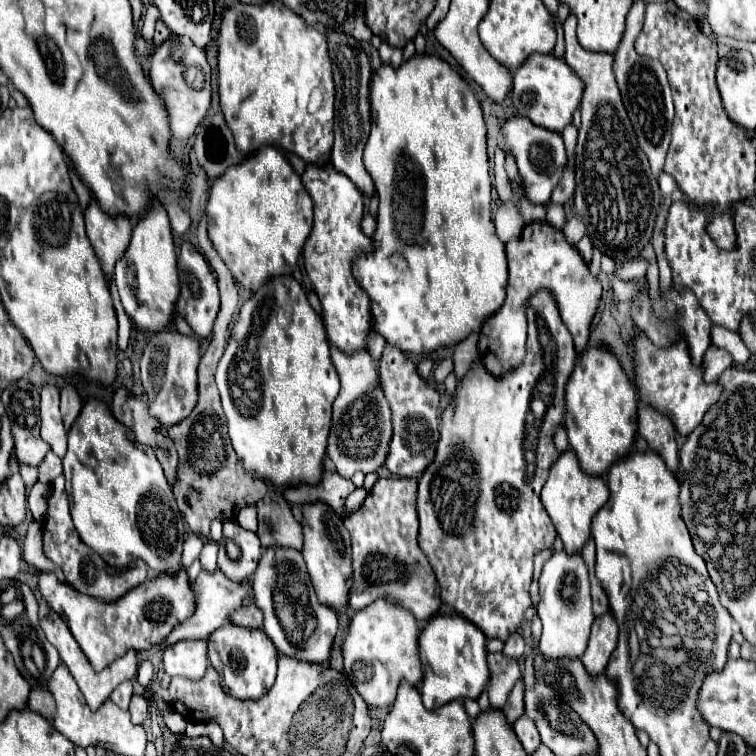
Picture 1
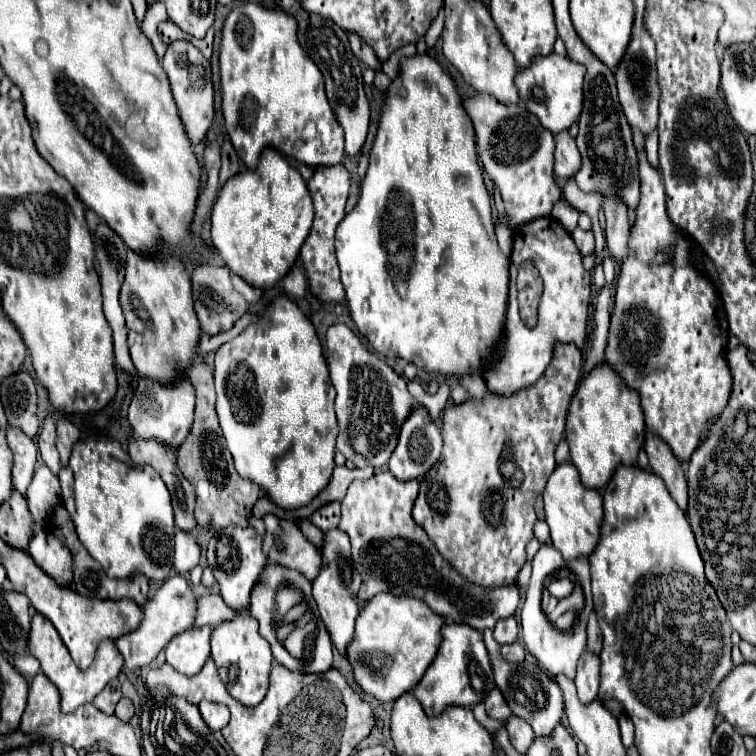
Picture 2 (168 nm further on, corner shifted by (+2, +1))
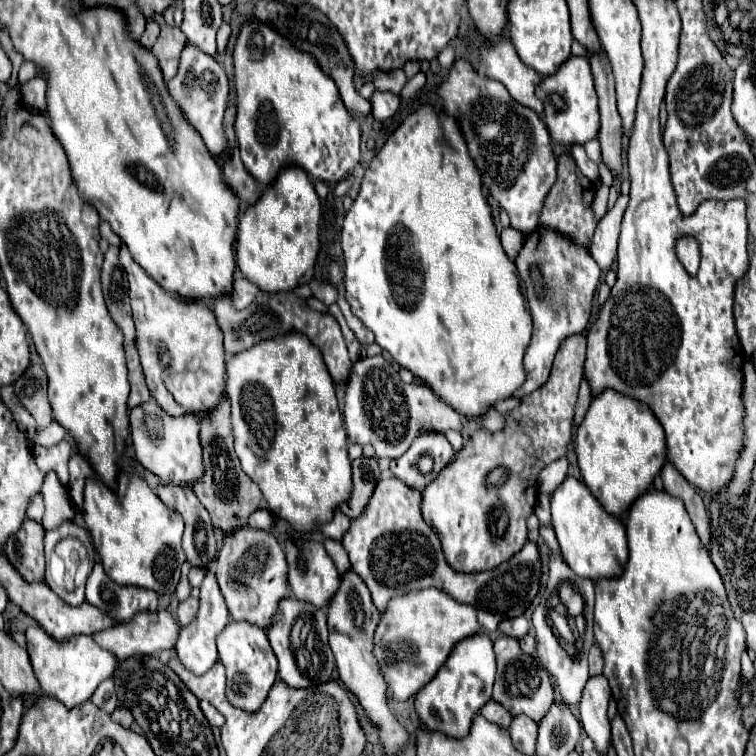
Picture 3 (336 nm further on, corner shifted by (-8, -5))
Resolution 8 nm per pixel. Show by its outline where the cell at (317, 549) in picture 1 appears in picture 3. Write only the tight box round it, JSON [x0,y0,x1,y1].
[328,571,408,753]

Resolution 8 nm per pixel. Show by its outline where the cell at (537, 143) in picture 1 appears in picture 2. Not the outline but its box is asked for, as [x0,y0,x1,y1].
[462,93,562,229]

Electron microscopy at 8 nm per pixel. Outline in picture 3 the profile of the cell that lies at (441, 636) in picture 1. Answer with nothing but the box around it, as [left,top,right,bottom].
[416,633,496,739]

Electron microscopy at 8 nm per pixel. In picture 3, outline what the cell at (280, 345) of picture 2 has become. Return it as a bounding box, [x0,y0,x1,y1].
[226,333,352,531]

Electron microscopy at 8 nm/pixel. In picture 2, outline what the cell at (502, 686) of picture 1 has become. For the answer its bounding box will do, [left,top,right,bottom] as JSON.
[502,641,524,663]

